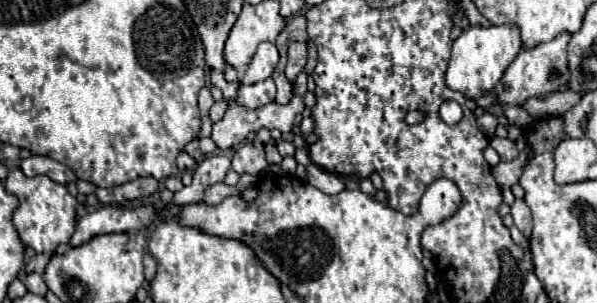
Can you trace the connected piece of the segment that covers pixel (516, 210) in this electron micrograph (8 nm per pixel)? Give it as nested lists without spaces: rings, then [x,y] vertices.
[[[515,200],[515,204],[511,206],[511,216],[515,220],[515,226],[519,229],[519,232],[529,238],[532,233],[533,222],[531,210],[529,206],[525,204],[525,200]]]

